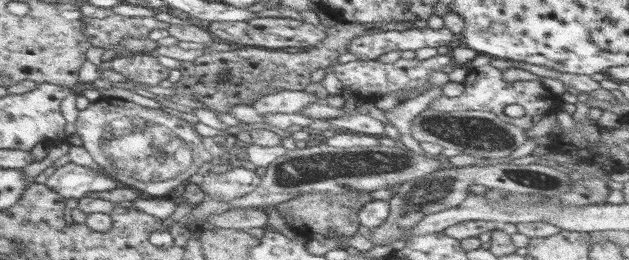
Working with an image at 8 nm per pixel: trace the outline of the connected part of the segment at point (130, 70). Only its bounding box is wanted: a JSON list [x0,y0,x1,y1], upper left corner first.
[109,53,169,87]

